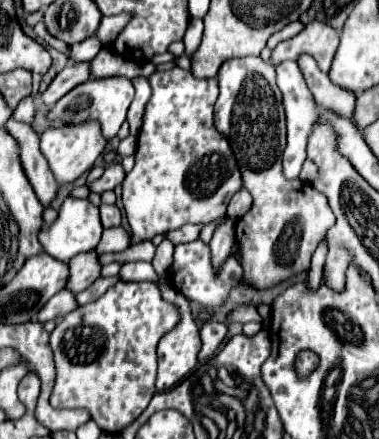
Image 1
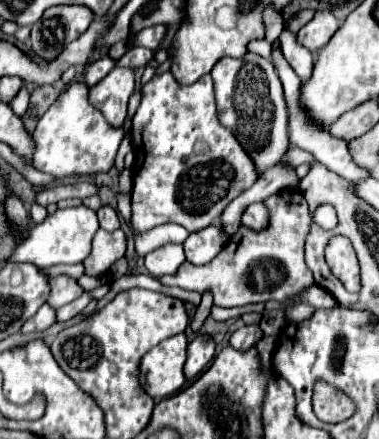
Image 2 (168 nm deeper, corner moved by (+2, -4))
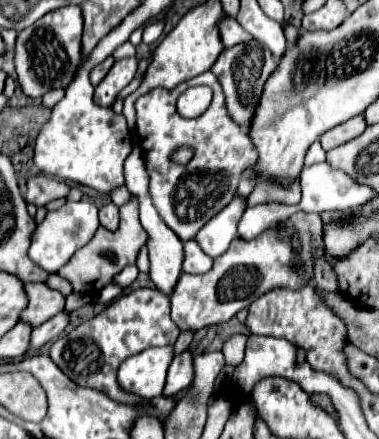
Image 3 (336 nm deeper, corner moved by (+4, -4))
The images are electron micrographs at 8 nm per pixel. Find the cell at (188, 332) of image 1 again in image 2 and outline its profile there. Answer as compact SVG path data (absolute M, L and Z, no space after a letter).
M183 333L173 335L161 341L157 347L151 347L147 355L141 357L139 379L141 387L153 399L165 399L183 389L183 365L187 355L187 339Z

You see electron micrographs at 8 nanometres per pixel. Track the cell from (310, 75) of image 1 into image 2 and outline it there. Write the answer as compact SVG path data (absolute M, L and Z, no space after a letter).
M285 27L279 35L279 43L281 43L281 51L285 59L295 69L295 73L301 77L301 81L309 79L309 73L313 67L313 53L305 49L301 43L297 43L297 33Z

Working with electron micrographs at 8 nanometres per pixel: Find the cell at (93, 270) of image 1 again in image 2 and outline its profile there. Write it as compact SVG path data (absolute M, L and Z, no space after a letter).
M63 275L49 279L49 287L51 287L51 293L49 293L47 303L53 309L59 309L59 307L71 303L73 299L81 297L81 293L83 293L83 289L77 285L77 281L73 281L69 277L63 277Z

